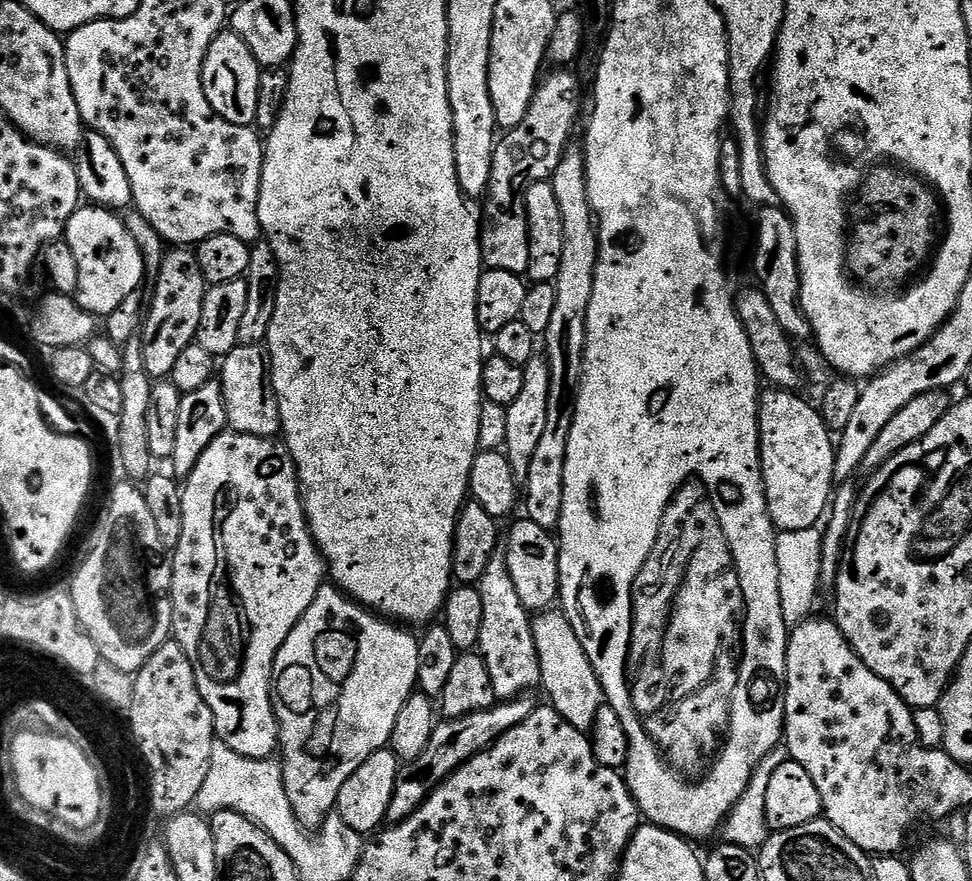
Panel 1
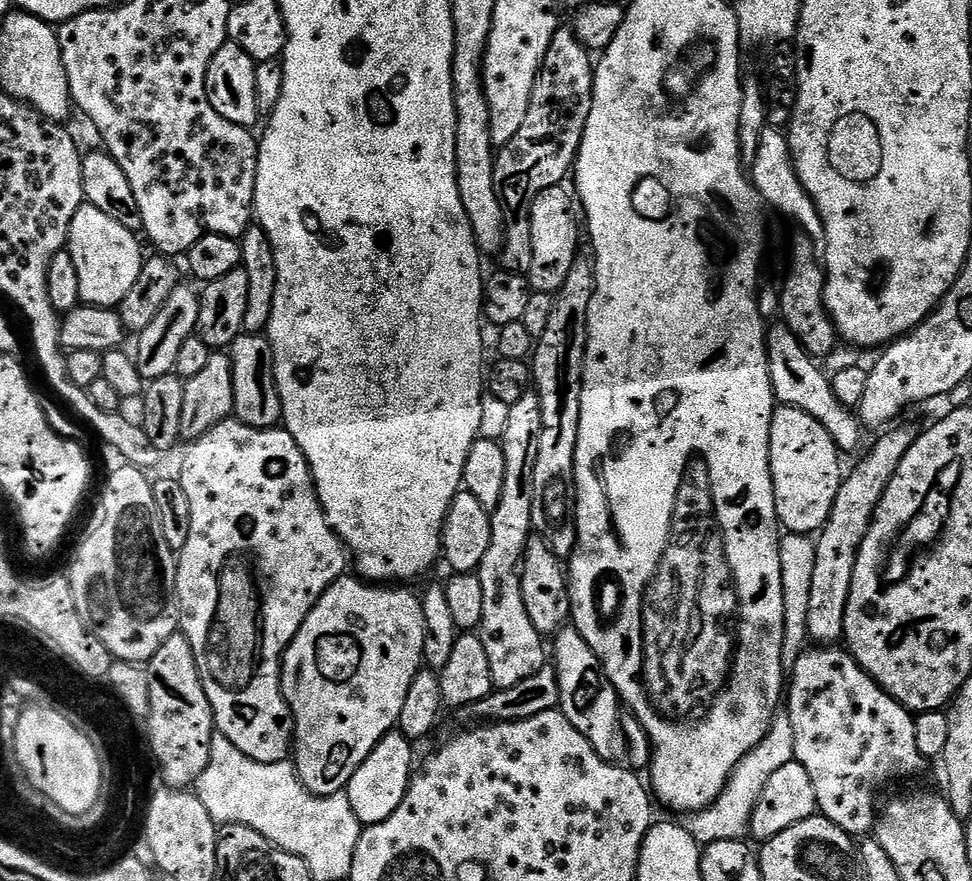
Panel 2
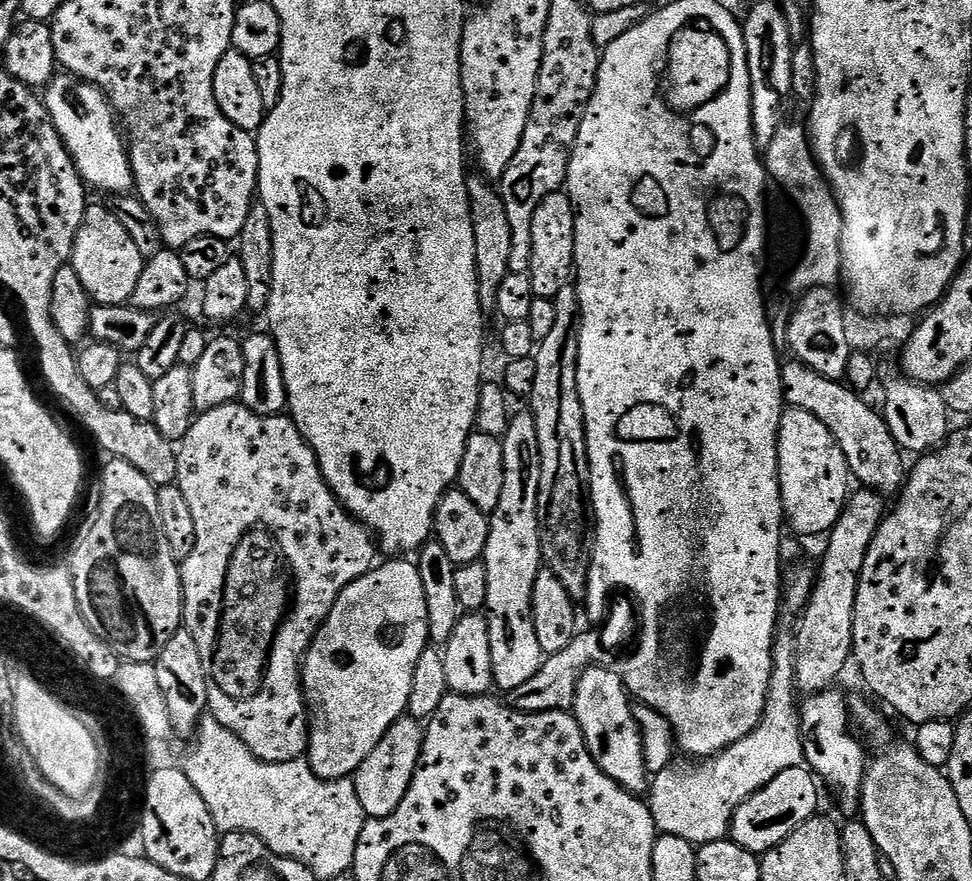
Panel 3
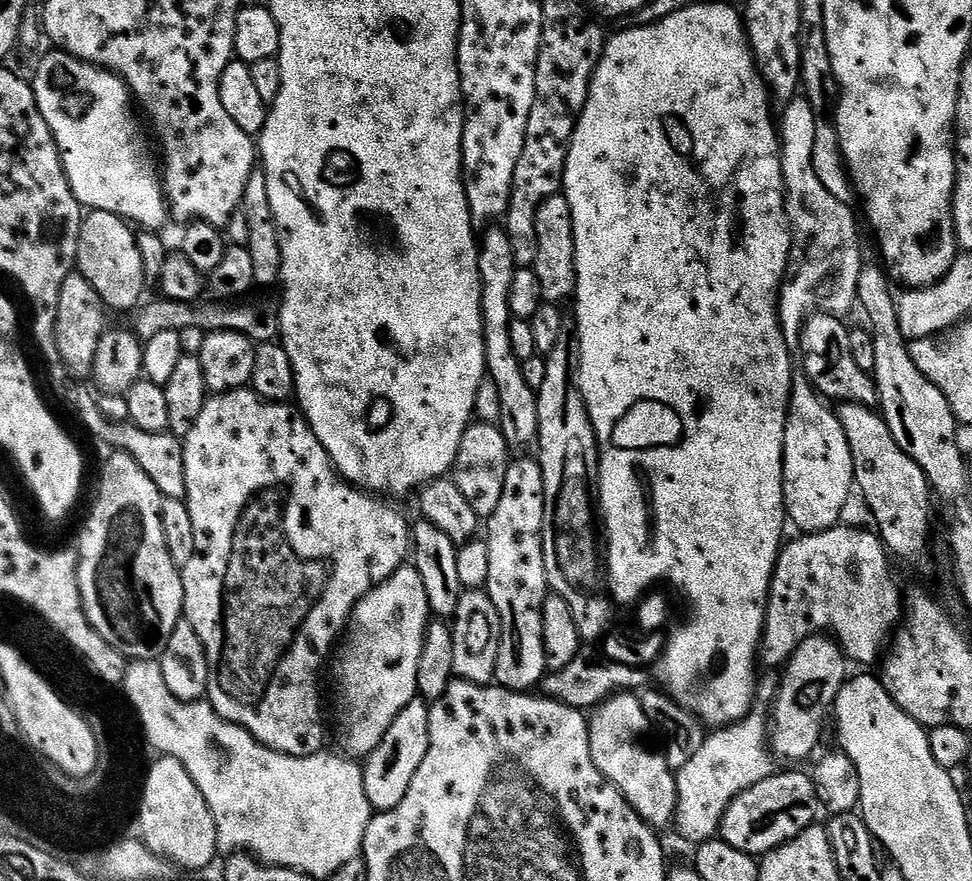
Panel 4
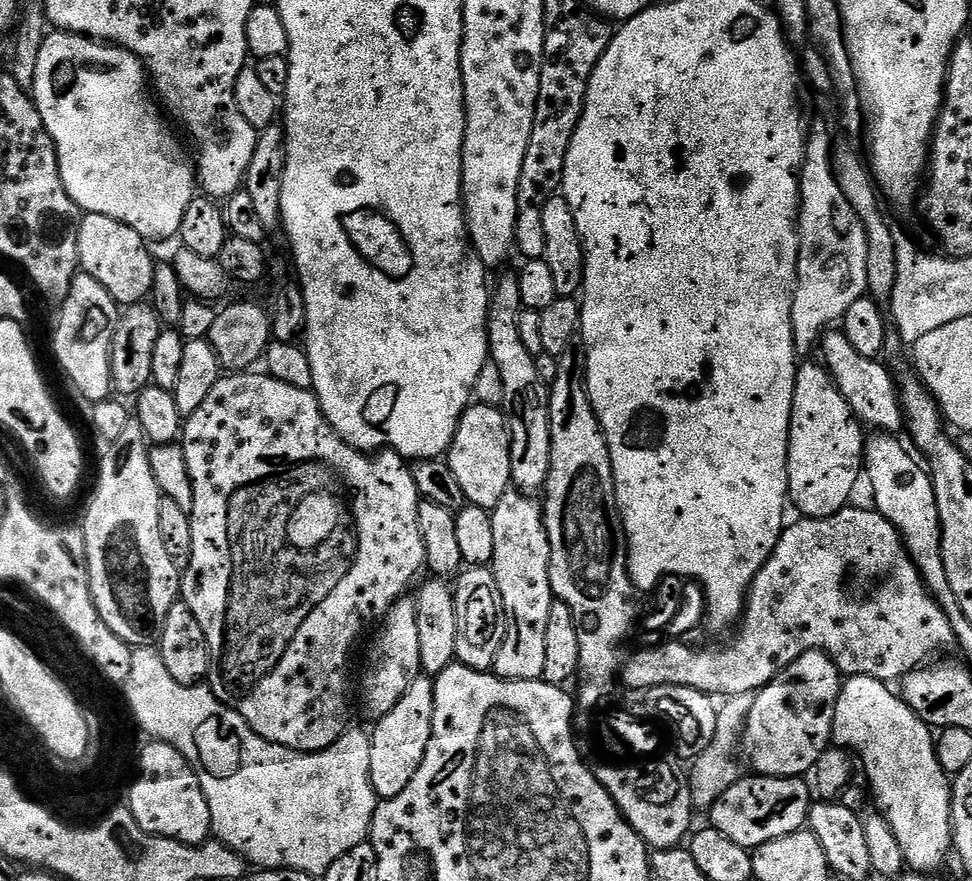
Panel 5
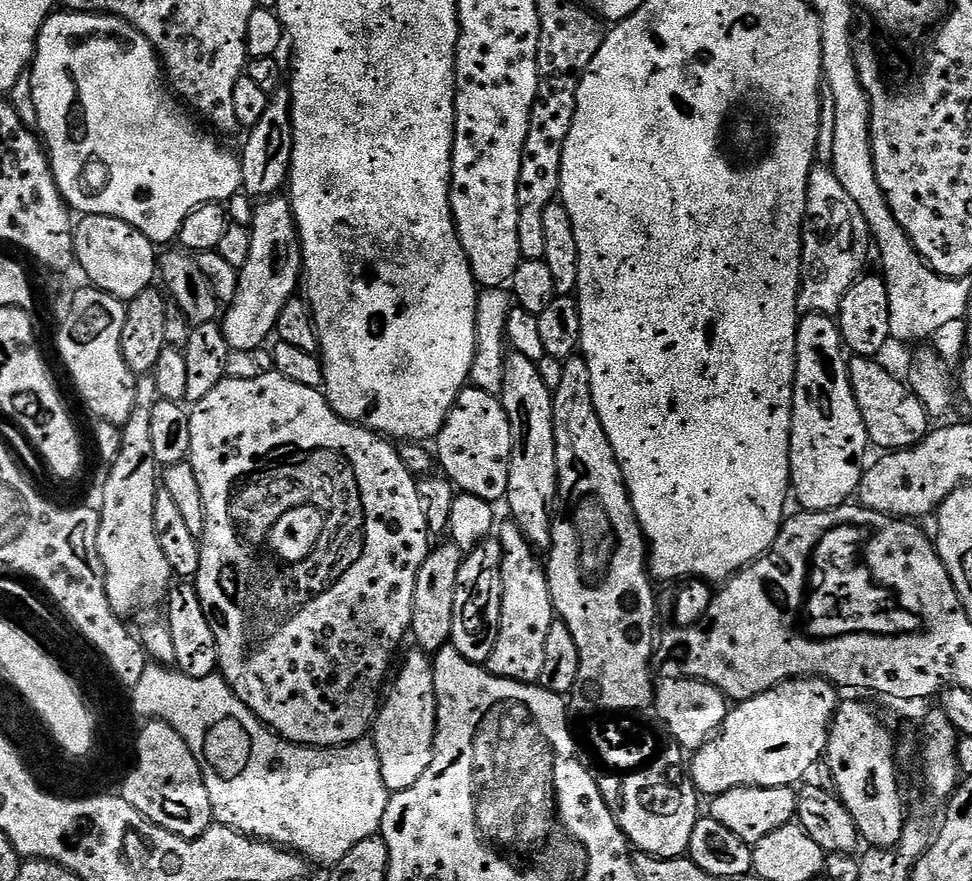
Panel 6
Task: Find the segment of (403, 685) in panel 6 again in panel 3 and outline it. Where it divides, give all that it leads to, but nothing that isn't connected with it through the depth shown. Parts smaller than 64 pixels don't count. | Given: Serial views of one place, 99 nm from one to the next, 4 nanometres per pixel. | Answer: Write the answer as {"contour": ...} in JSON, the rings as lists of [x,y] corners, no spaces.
{"contour":[[[405,714],[386,730],[382,742],[374,746],[374,750],[362,762],[362,766],[354,774],[354,783],[358,800],[362,802],[365,817],[377,820],[386,818],[398,810],[402,798],[406,798],[406,790],[420,767],[420,756],[424,753],[424,728],[421,721]]]}

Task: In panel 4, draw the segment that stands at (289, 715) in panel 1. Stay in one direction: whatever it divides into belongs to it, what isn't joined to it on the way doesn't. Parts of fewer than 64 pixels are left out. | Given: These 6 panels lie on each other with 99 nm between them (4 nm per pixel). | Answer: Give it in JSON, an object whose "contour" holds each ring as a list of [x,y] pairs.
{"contour":[[[405,566],[390,574],[383,582],[375,584],[354,606],[342,643],[334,656],[340,716],[344,719],[344,736],[348,739],[349,748],[347,751],[353,757],[366,758],[373,752],[378,742],[382,742],[386,730],[390,730],[394,718],[398,718],[408,703],[417,699],[418,658],[422,658],[424,631],[428,629],[429,623],[426,586],[422,586],[422,574],[418,574],[415,566]]]}

